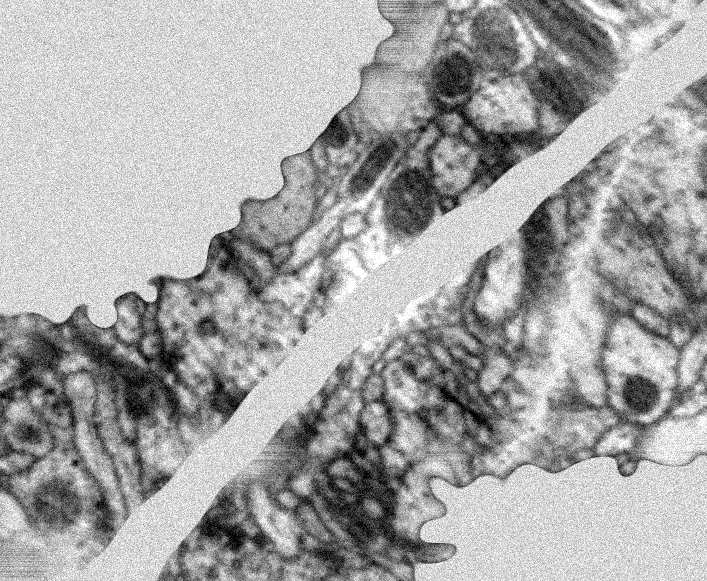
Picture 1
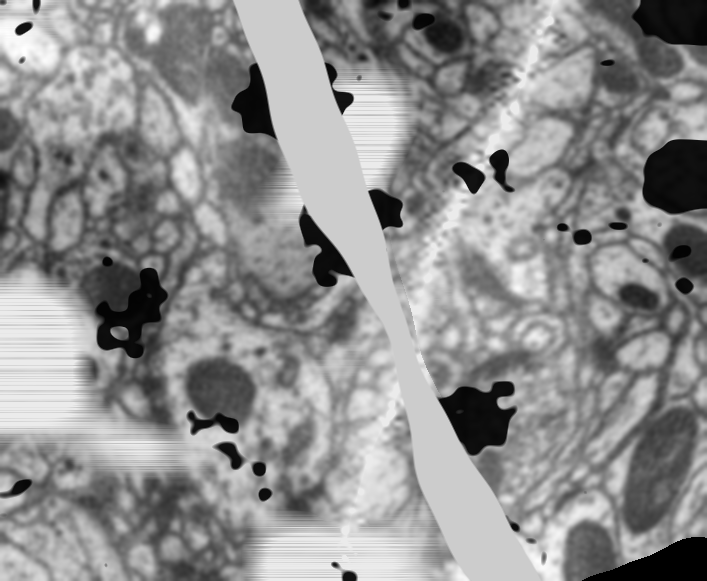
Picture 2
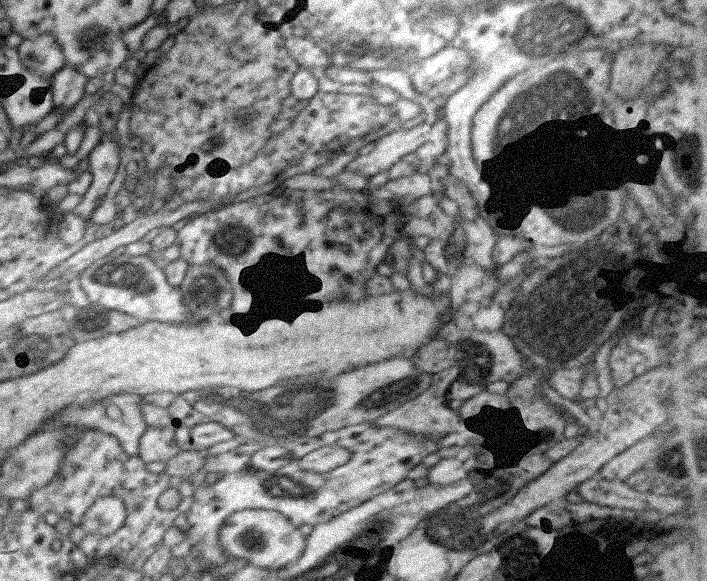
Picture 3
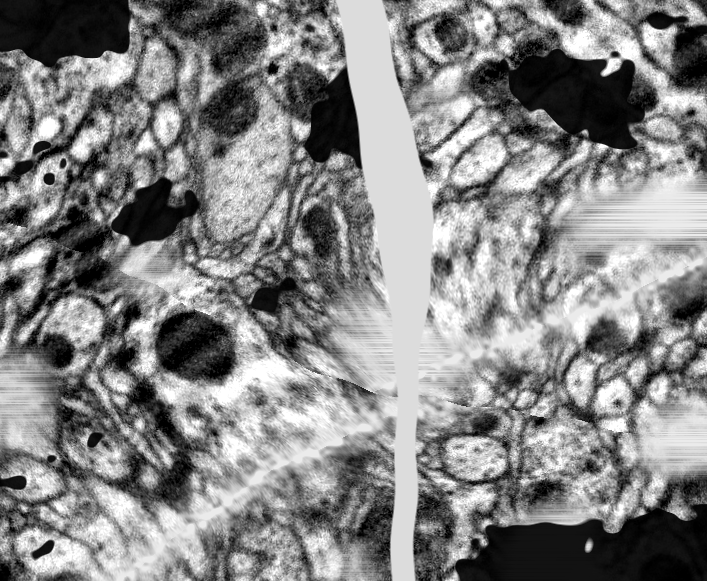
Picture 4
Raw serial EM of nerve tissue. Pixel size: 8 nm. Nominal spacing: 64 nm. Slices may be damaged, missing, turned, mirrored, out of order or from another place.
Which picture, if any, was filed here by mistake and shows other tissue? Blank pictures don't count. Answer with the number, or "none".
3

